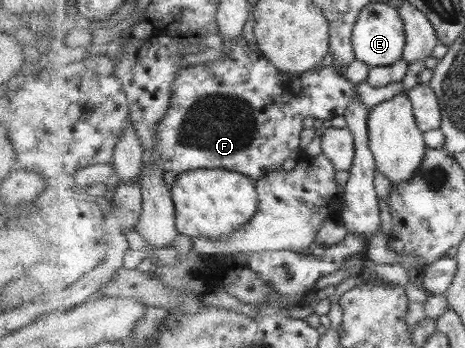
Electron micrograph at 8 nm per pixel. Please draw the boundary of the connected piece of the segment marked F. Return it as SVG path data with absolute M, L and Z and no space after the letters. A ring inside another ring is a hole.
M223 36L223 53L228 57L226 61L215 61L215 62L204 62L198 63L196 65L191 65L185 67L179 75L179 78L175 81L173 86L173 96L171 97L171 108L167 111L165 118L160 122L159 130L158 130L158 140L157 147L153 149L153 152L159 156L159 166L161 166L161 170L163 174L166 172L173 172L178 177L183 173L187 173L188 171L199 170L199 169L225 169L233 172L237 172L243 175L246 175L251 181L257 182L261 181L263 178L266 178L267 175L277 171L279 168L283 166L283 162L287 160L287 158L291 158L293 156L293 152L300 151L299 144L301 144L301 132L303 132L303 120L305 120L305 116L314 116L316 118L330 118L332 116L344 116L348 106L351 104L351 101L354 101L355 97L361 97L362 101L365 105L367 105L370 109L378 104L381 104L384 100L389 100L398 94L406 92L405 86L403 86L403 82L394 82L390 85L375 88L371 86L366 81L362 81L359 84L351 83L349 80L344 77L344 75L337 69L334 68L334 63L325 67L321 64L316 66L313 70L309 70L303 74L304 78L302 79L302 91L300 95L296 95L293 90L287 85L287 82L279 80L279 72L277 66L274 65L273 62L270 61L269 58L266 57L265 54L258 48L253 49L245 38L234 38L233 40L229 40L228 38Z

